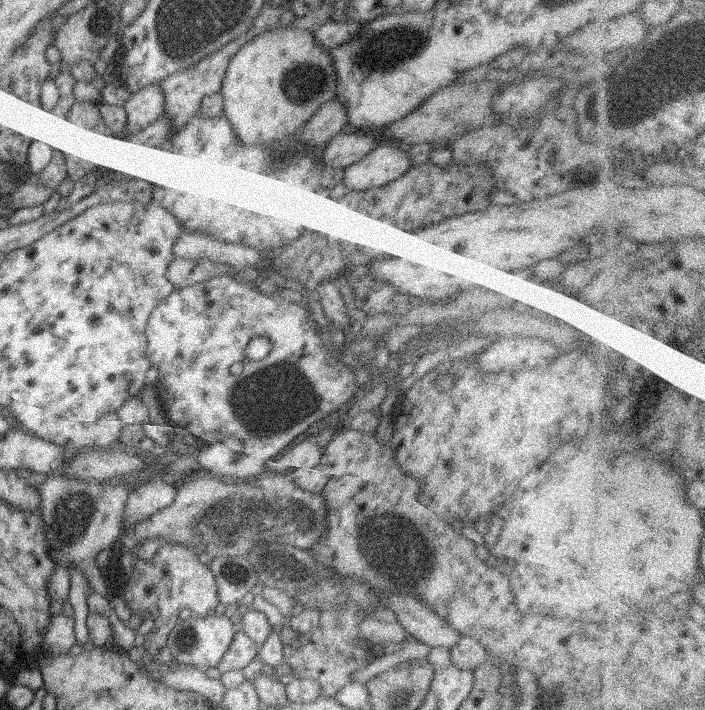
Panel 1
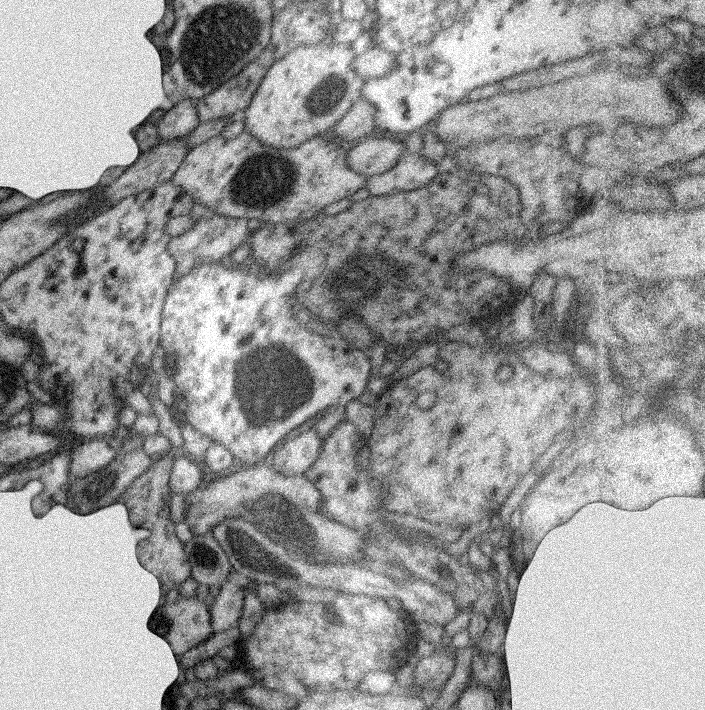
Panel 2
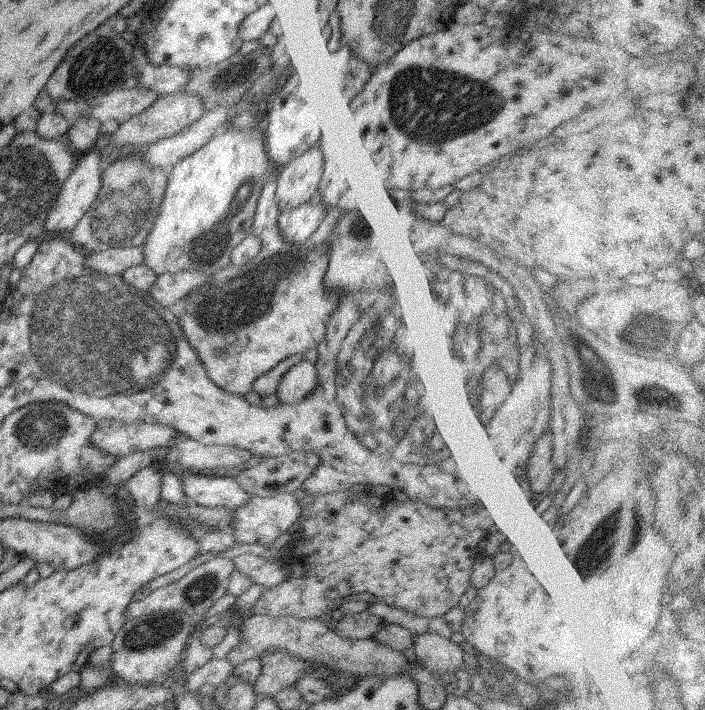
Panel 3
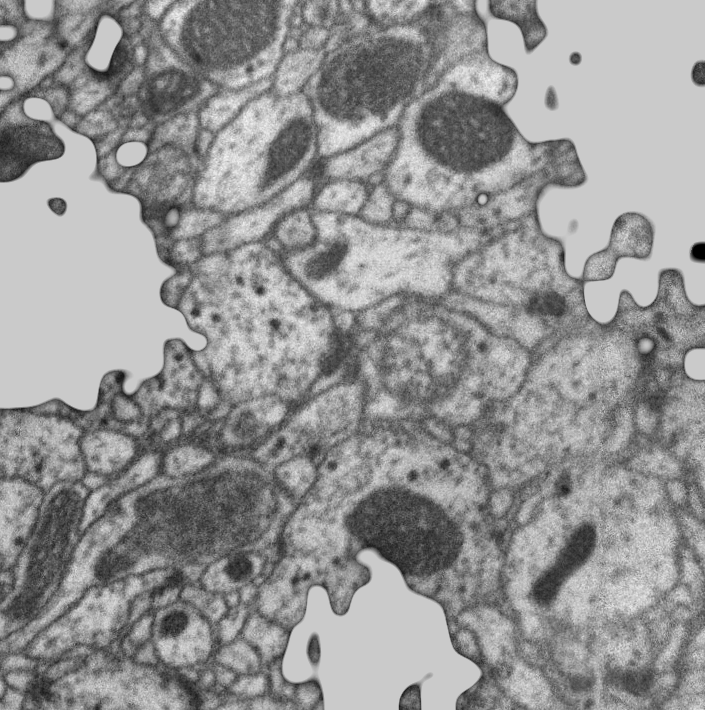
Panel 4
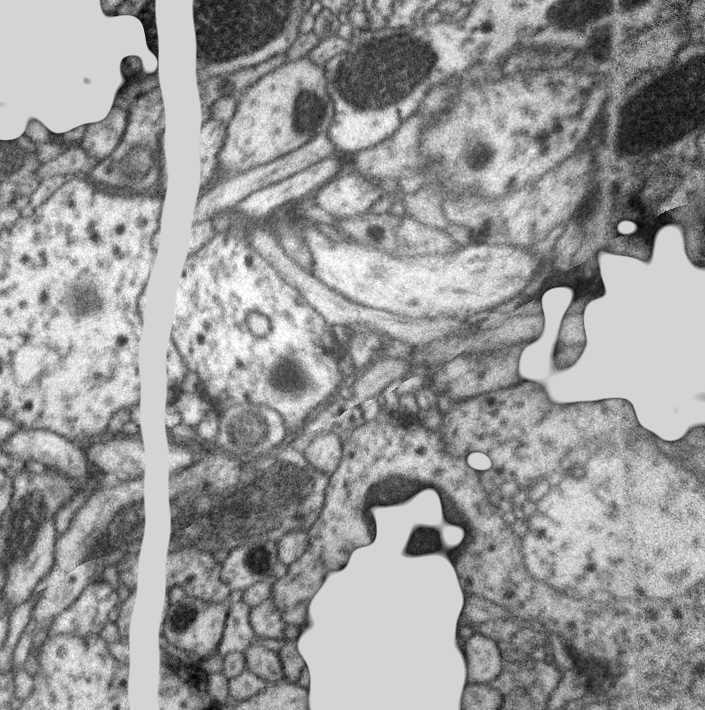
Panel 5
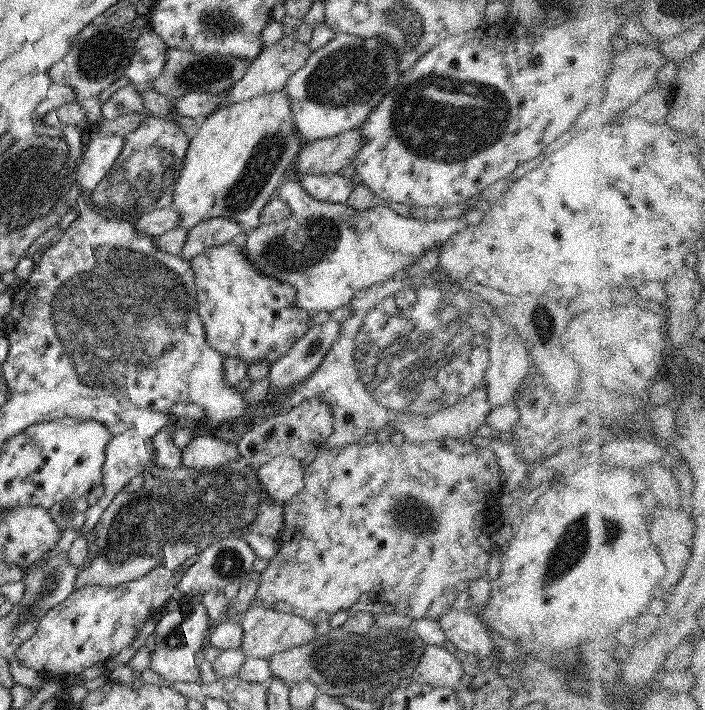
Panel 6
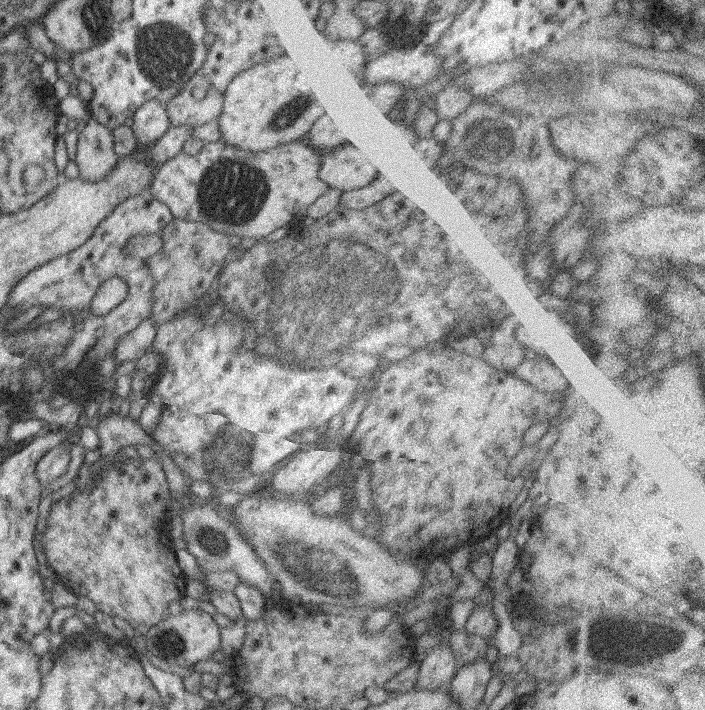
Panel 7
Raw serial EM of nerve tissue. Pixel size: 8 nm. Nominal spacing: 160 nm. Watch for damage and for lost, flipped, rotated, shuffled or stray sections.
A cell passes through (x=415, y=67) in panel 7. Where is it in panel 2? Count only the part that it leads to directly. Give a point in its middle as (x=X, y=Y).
(x=376, y=63)

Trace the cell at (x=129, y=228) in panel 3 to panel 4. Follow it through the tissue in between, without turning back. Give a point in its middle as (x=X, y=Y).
(x=164, y=176)

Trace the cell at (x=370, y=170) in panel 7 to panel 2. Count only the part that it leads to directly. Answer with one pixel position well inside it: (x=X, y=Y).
(x=375, y=156)

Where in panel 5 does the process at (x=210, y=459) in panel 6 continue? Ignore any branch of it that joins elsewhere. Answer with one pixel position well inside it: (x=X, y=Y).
(x=129, y=456)

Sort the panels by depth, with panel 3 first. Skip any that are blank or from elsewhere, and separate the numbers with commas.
3, 6, 4, 5, 1, 2, 7

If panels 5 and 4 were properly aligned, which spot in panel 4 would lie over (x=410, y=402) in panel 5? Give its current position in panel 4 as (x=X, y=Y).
(x=399, y=409)

